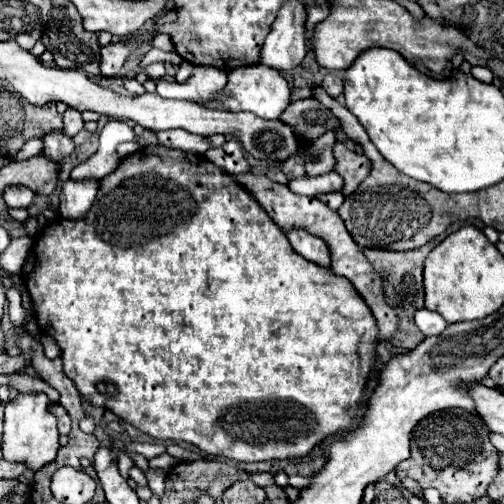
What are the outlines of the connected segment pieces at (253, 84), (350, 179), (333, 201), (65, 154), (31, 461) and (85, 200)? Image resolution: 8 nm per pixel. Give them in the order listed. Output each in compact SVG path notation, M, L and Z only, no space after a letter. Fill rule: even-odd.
M260 64L254 66L238 66L228 74L228 82L222 92L216 96L216 102L222 104L230 112L252 112L260 118L278 118L282 110L290 102L290 90L284 76L272 68L264 68Z
M344 142L334 144L334 158L336 166L334 172L338 172L344 178L342 194L352 194L354 188L368 176L370 172L370 160L366 156L358 156L356 152L348 150Z
M328 192L328 194L320 194L320 196L318 196L318 200L322 200L328 208L338 210L338 208L340 208L340 204L344 202L344 196L342 196L340 192Z
M52 132L42 140L44 140L44 156L58 166L62 166L66 158L70 158L74 152L74 142L72 138L64 136L64 132Z
M44 392L16 394L14 398L10 398L6 402L4 440L2 440L2 452L4 452L6 460L26 462L28 468L38 470L56 458L60 444L58 444L56 416L50 412L50 404L52 402L48 400L48 396Z
M66 180L60 192L60 206L58 206L60 218L66 218L66 220L84 218L94 202L96 190L98 190L96 180L84 180L84 182Z

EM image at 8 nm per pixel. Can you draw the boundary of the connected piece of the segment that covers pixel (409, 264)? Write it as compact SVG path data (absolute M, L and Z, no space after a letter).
M440 238L430 240L428 244L424 244L422 248L416 250L408 250L408 252L392 252L392 250L364 250L366 258L372 262L372 266L376 268L376 272L382 276L382 284L384 284L384 292L386 292L386 300L388 304L396 310L398 318L400 318L400 326L396 336L392 338L392 344L400 350L412 350L416 344L420 344L420 338L424 338L424 334L420 332L420 328L414 324L414 312L420 310L424 306L424 286L422 286L422 264L428 256L428 252L438 244Z

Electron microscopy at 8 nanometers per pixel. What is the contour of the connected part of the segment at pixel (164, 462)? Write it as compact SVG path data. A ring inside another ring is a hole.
M162 454L162 456L156 456L156 458L152 458L150 462L150 468L162 468L162 470L170 470L170 468L174 468L176 466L176 460L170 456L170 454Z

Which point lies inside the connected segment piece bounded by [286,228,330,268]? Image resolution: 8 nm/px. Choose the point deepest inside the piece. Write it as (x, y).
(312, 248)

